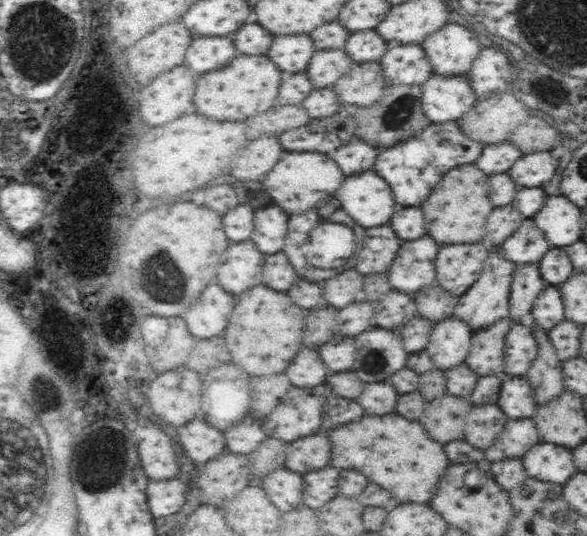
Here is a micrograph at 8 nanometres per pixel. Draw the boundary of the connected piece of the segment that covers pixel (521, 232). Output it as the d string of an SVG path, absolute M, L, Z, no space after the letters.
M527 219L509 239L505 239L501 253L513 263L537 263L552 247L535 223Z

